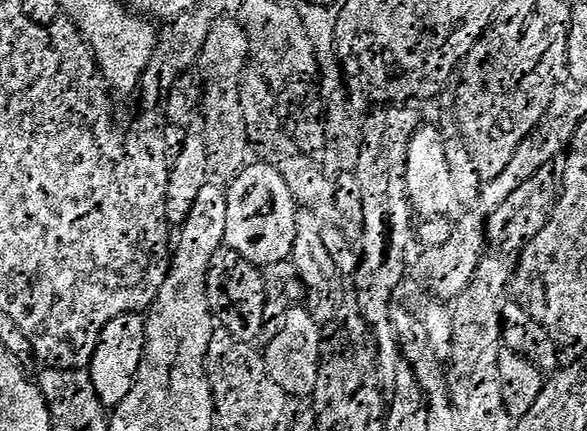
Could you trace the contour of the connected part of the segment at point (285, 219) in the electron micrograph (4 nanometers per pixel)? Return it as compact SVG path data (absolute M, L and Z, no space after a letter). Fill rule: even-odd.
M249 163L237 174L226 189L226 235L225 246L250 263L261 267L277 265L289 260L296 242L298 206L286 179L263 163Z

